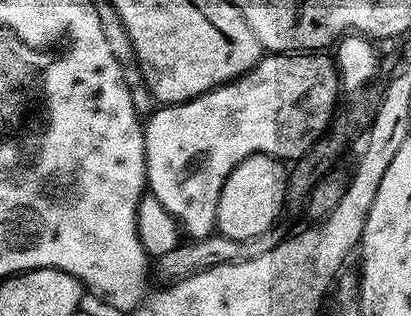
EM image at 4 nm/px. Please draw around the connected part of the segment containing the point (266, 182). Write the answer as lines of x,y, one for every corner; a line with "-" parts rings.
265,154
246,156
222,184
220,202
216,206
217,231
230,240
243,240
256,238
256,234
264,234
264,230
275,227
282,204
284,208
287,203
287,183
288,172
283,161

